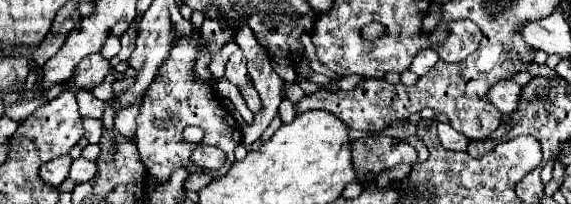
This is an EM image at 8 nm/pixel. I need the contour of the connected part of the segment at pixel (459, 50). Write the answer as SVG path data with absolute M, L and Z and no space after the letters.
M469 19L451 21L447 25L447 39L439 43L437 53L447 63L459 63L479 47L479 41L481 31L473 21Z

